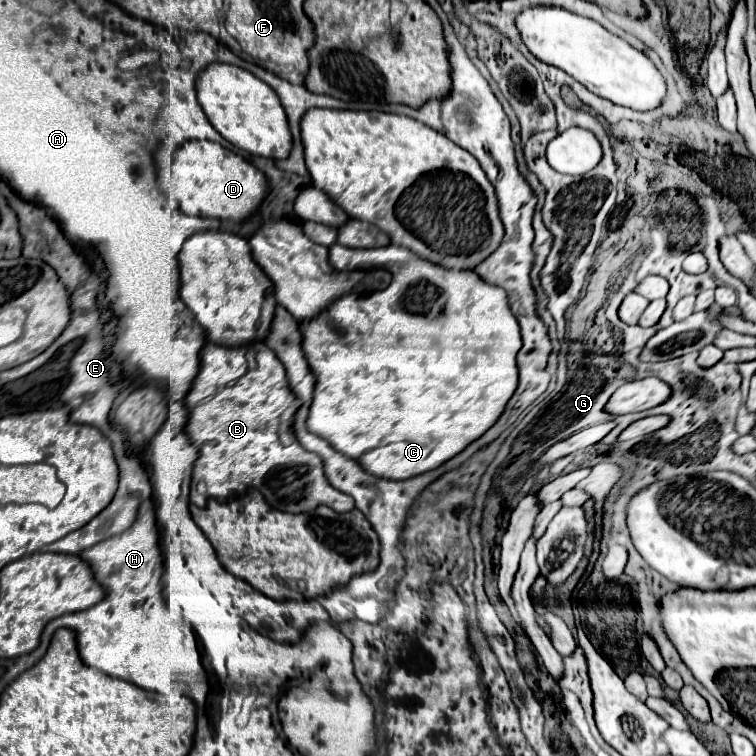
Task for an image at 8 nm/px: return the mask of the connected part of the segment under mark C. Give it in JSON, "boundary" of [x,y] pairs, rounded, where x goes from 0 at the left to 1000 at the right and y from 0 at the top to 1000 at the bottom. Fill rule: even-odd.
{"boundary":[[[439,324],[437,327],[437,351],[444,358],[471,358],[471,356],[511,356],[519,361],[519,372],[511,382],[495,385],[495,388],[455,388],[444,398],[439,398],[429,414],[431,417],[418,417],[410,425],[397,427],[397,443],[399,443],[399,464],[402,472],[415,493],[418,509],[415,509],[415,530],[410,538],[407,549],[407,567],[423,578],[429,578],[442,594],[450,599],[466,604],[466,607],[479,607],[479,615],[484,623],[492,628],[508,631],[508,634],[540,634],[550,631],[556,626],[563,626],[569,620],[577,620],[603,599],[608,599],[619,586],[632,581],[659,552],[664,549],[669,530],[677,525],[683,509],[685,509],[685,488],[683,488],[683,470],[690,459],[688,448],[688,433],[683,419],[675,411],[675,403],[669,398],[669,385],[659,377],[643,374],[638,366],[632,366],[630,358],[611,358],[611,356],[593,356],[579,348],[563,345],[556,337],[545,335],[537,327],[529,324],[511,324],[500,329],[463,329],[452,324]]]}

